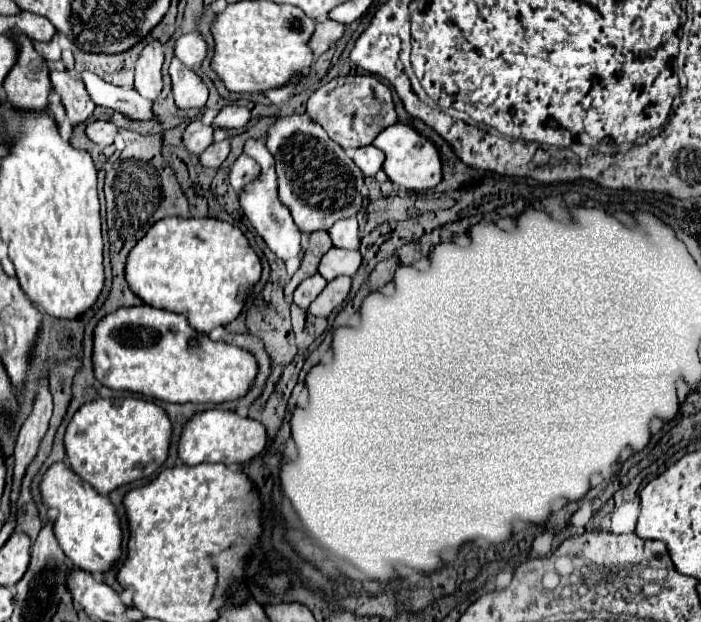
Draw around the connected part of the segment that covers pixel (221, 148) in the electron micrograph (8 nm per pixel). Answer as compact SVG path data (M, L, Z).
M220 141L220 143L212 143L202 155L200 155L200 163L204 167L212 167L212 169L218 169L222 165L222 155L224 159L228 157L230 153L230 141Z

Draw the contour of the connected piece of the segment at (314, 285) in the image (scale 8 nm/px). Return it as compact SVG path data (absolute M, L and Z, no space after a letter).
M312 275L308 279L304 279L298 289L294 291L294 303L302 309L308 309L310 303L320 295L320 291L326 287L326 279L322 275Z

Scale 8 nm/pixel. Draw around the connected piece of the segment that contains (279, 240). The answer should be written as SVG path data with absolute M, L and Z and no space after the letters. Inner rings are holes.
M248 139L244 143L244 153L248 157L252 157L260 169L262 175L258 181L250 183L244 193L240 193L240 205L244 215L248 217L248 221L252 223L252 227L258 231L258 235L266 241L266 245L280 257L280 259L290 259L290 257L298 257L300 255L300 231L298 227L292 223L290 211L286 207L282 207L280 199L278 199L278 183L276 183L276 173L274 173L274 159L270 155L270 151L266 149L264 141L260 139Z

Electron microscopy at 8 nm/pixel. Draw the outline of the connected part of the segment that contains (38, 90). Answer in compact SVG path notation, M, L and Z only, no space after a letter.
M14 39L20 45L20 53L16 65L4 81L4 99L18 111L44 111L48 109L48 95L52 87L48 63L34 51L30 39Z

